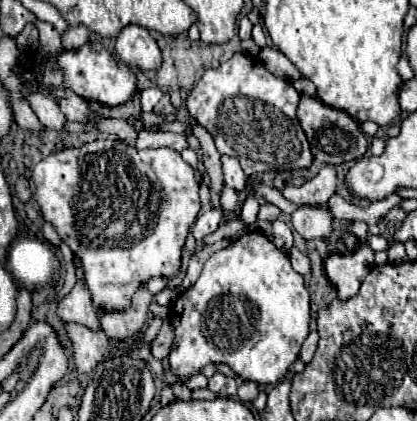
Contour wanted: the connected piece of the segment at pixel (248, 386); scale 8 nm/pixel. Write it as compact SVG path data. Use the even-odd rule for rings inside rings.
M243 381L237 389L237 397L243 403L251 403L257 397L257 393L259 393L259 387L253 381Z

